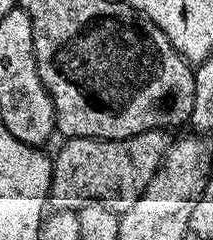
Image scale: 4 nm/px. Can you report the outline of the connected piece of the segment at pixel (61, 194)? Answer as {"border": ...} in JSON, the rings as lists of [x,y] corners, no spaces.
{"border":[[[151,128],[141,134],[133,134],[120,140],[98,140],[97,138],[70,138],[59,153],[54,153],[51,166],[51,196],[63,202],[66,196],[80,196],[80,201],[98,200],[113,211],[122,214],[141,198],[150,179],[161,166],[172,144],[172,137],[162,128]]]}

